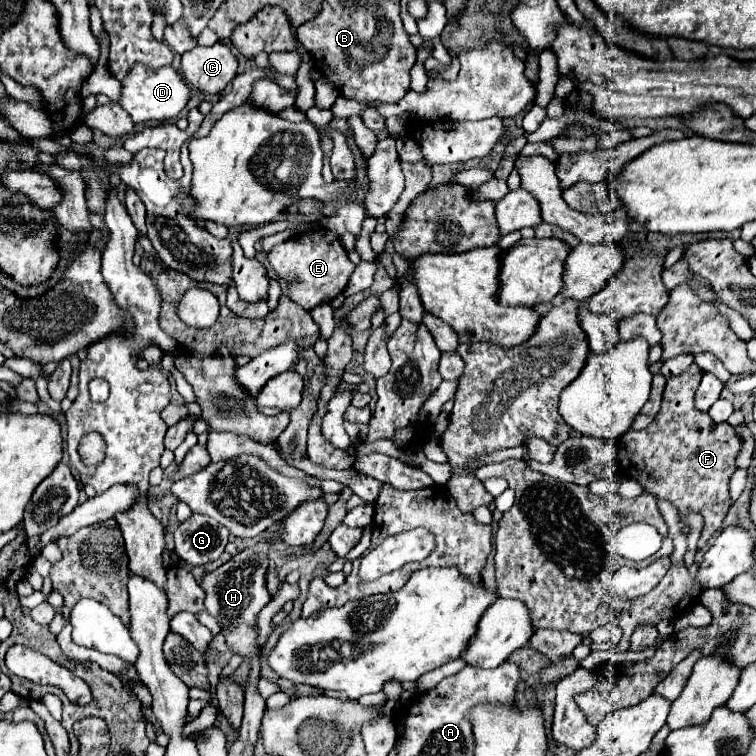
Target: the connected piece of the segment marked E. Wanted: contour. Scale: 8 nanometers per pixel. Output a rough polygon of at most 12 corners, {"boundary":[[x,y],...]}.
{"boundary":[[325,227],[269,251],[307,311],[345,291],[355,263]]}

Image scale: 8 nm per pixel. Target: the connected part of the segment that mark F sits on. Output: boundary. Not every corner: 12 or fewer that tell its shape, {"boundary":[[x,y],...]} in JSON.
{"boundary":[[703,371],[667,379],[661,409],[617,447],[623,475],[701,513],[703,549],[733,503],[743,445],[693,407]]}

